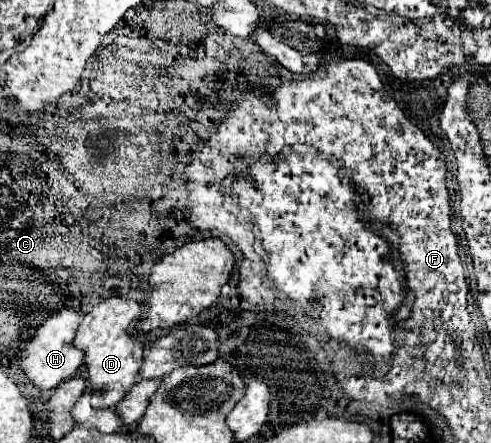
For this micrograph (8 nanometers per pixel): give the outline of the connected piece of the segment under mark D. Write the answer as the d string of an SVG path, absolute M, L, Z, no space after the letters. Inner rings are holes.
M112 296L96 304L82 320L74 346L84 350L84 364L88 368L88 380L92 386L92 406L94 408L112 408L116 406L140 380L140 366L144 362L144 342L132 332L134 324L140 320L142 306L136 300ZM102 386L106 392L100 394Z

